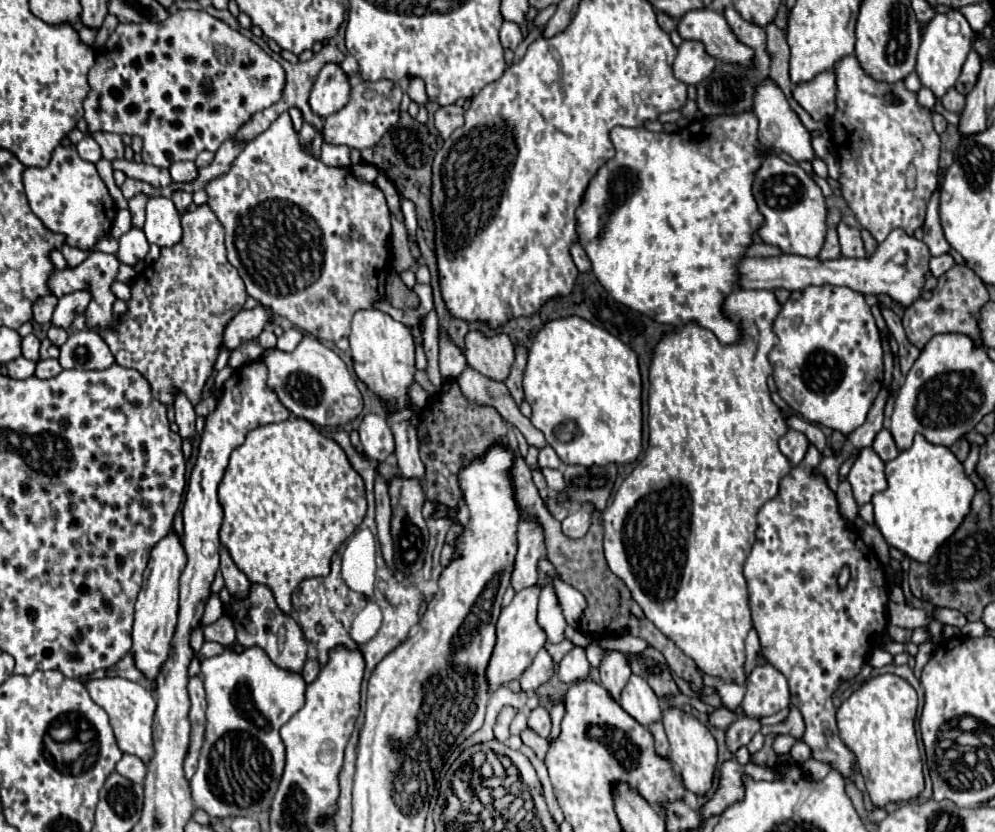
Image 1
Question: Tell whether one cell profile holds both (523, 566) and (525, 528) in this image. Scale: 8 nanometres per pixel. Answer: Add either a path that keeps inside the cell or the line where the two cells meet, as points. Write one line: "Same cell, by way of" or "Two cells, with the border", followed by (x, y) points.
Same cell, by way of (522, 564)

